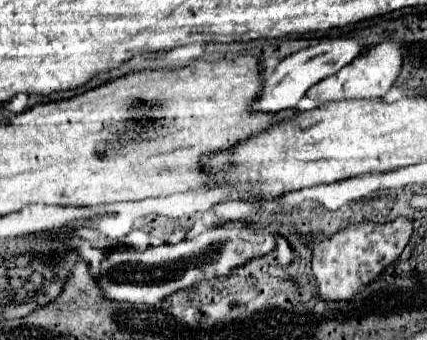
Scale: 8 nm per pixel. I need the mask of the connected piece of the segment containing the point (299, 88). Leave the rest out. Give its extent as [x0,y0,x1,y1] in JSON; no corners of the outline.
[250,38,360,114]

